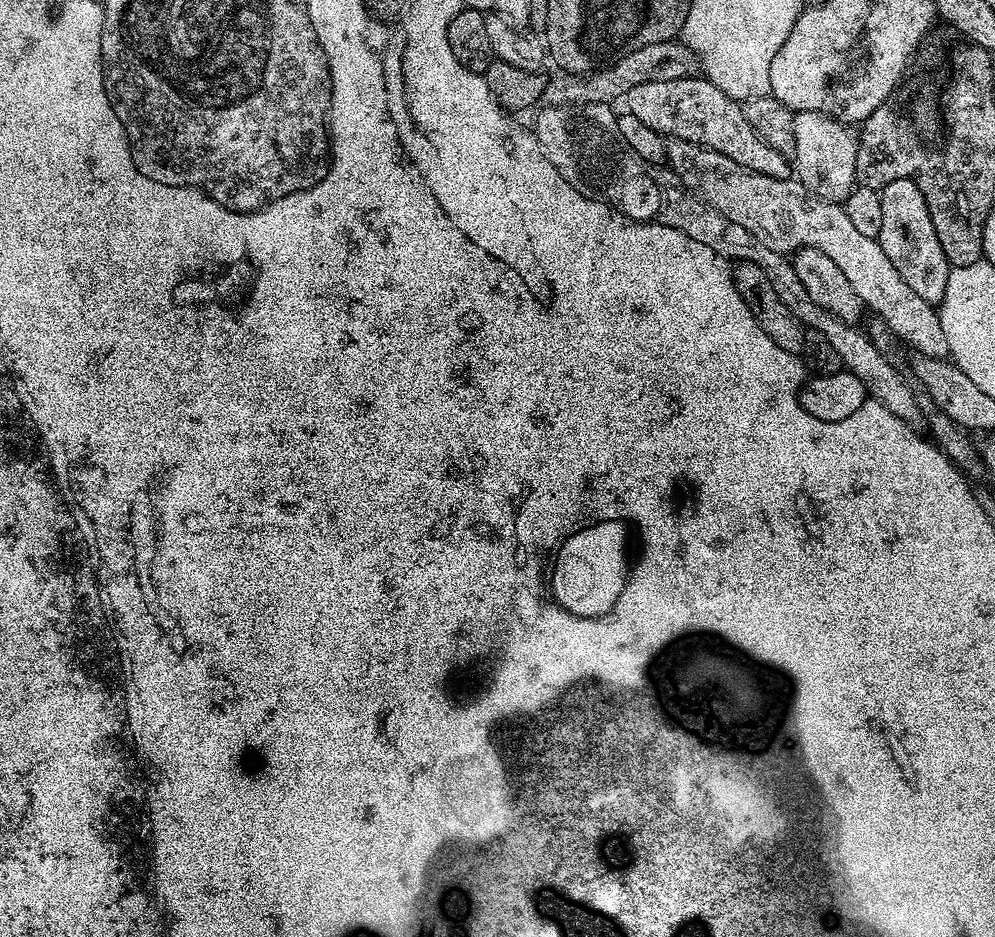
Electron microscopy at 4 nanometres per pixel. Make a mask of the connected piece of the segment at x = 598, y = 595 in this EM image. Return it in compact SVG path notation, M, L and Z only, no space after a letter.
M620 520L596 521L579 527L561 545L550 570L556 603L580 617L600 617L613 608L630 572L630 562L626 560L627 531L627 525Z

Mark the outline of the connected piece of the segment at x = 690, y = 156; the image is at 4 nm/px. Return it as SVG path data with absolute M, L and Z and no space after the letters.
M669 139L667 146L666 164L672 169L672 173L690 191L703 198L710 206L714 206L714 210L726 214L726 218L730 218L730 222L738 222L738 226L750 230L750 234L754 234L754 238L758 238L758 242L762 242L762 246L770 246L770 250L781 254L791 254L798 251L799 248L822 250L822 254L827 254L842 270L842 274L846 274L850 286L854 286L854 294L858 294L865 309L884 320L901 345L909 344L913 348L911 350L913 353L922 356L941 358L948 356L946 334L942 334L939 311L929 300L918 298L918 294L914 294L914 290L910 290L910 286L906 286L902 274L898 274L898 270L894 270L894 262L890 262L890 258L886 258L886 250L882 250L879 239L866 238L866 234L857 230L851 224L850 218L846 218L841 205L832 204L828 200L809 198L805 193L804 185L795 178L783 180L782 178L766 178L766 174L754 174L748 168L738 166L738 162L734 162L734 158L726 158L726 154L718 154L718 150L710 150L698 142Z

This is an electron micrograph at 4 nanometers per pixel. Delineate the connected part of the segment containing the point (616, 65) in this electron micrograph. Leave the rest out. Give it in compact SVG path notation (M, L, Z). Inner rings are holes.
M667 40L666 42L658 42L653 45L649 46L642 46L640 48L635 49L629 49L628 52L626 52L623 56L617 57L609 66L602 66L592 72L558 72L555 73L556 76L552 77L550 76L547 79L547 82L544 86L544 99L543 103L545 105L548 105L549 107L552 107L554 105L572 105L572 104L606 104L611 105L614 104L614 101L620 99L620 101L627 97L630 90L634 89L635 86L642 86L643 83L647 82L658 82L658 81L676 81L676 80L684 80L689 79L692 77L695 77L699 73L700 67L699 67L699 60L697 56L689 50L687 46L683 44L683 41L680 40Z

